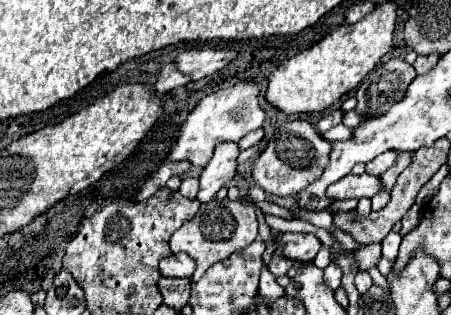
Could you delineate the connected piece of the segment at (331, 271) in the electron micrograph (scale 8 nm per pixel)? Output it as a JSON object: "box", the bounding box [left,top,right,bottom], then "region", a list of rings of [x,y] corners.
{"box":[324,263,342,289],"region":[[[330,263],[326,269],[324,269],[324,283],[330,287],[330,289],[338,289],[340,287],[340,281],[342,281],[342,271],[340,267],[336,267],[336,263]]]}

